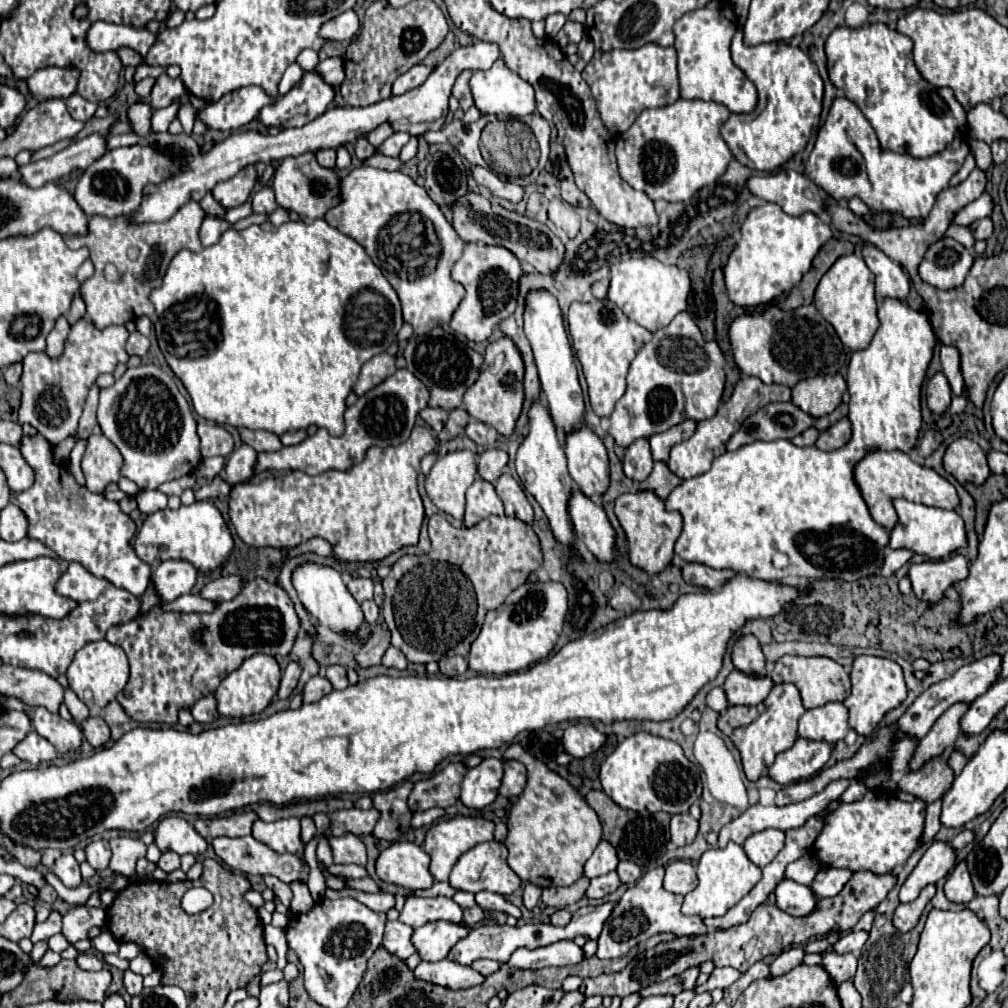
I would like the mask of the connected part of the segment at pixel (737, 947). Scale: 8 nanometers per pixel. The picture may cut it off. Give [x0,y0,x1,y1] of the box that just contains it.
[580,871,896,997]

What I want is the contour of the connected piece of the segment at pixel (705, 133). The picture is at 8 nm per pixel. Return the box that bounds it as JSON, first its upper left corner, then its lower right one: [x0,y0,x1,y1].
[616,99,732,203]

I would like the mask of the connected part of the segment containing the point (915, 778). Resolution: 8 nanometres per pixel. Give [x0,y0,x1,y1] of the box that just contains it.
[898,759,954,803]

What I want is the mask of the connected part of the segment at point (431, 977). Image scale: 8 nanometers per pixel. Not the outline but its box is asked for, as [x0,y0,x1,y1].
[414,959,484,989]

